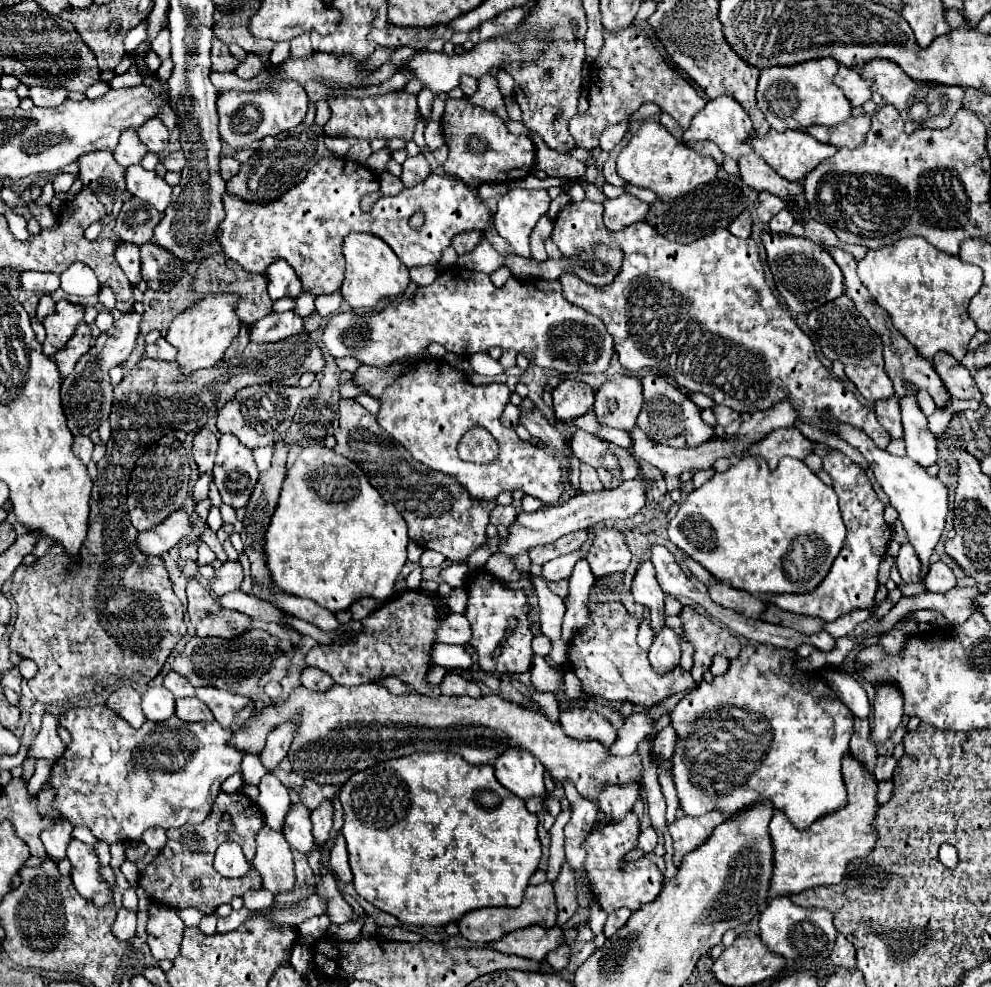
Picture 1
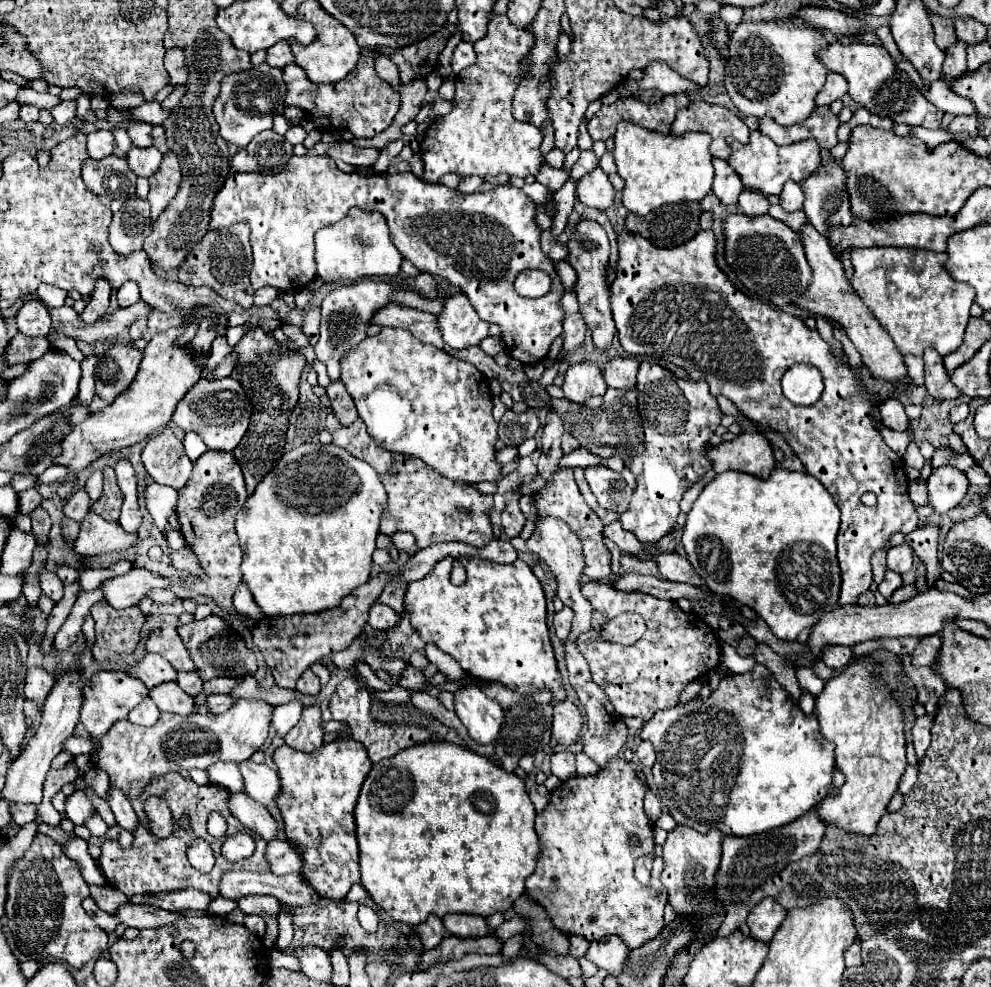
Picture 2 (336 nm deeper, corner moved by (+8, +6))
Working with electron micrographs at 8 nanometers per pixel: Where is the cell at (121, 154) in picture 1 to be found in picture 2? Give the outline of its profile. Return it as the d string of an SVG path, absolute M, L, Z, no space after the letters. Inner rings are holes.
M97 130L87 134L87 154L95 160L101 160L103 156L111 156L115 148L115 140L111 130Z

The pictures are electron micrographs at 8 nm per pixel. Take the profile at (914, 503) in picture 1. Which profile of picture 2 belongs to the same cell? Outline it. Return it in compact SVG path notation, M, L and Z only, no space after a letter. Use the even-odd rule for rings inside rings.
M941 466L933 470L933 474L927 480L927 486L929 506L933 506L937 514L945 514L961 504L961 500L967 494L969 480L961 470L953 466Z

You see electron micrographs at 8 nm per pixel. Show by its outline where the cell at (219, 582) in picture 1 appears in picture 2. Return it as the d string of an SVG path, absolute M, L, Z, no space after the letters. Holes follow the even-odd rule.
M131 570L129 574L117 576L113 580L105 580L101 584L103 590L103 598L109 606L113 606L115 610L123 610L129 606L135 606L141 598L147 596L149 590L153 588L167 588L169 580L163 576L157 576L149 570Z

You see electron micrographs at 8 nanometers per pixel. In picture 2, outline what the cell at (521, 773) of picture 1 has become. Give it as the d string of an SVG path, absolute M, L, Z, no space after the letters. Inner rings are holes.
M463 684L461 690L455 692L455 714L479 744L493 742L503 722L503 708L475 684Z

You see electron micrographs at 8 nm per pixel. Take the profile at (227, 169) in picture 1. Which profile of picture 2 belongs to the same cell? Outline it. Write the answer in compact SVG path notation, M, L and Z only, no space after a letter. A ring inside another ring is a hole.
M167 152L163 156L159 170L149 178L151 190L149 190L147 202L151 204L151 220L153 222L167 208L169 200L177 194L179 180L181 180L181 172L179 172L179 164L177 164L177 156L173 152Z

